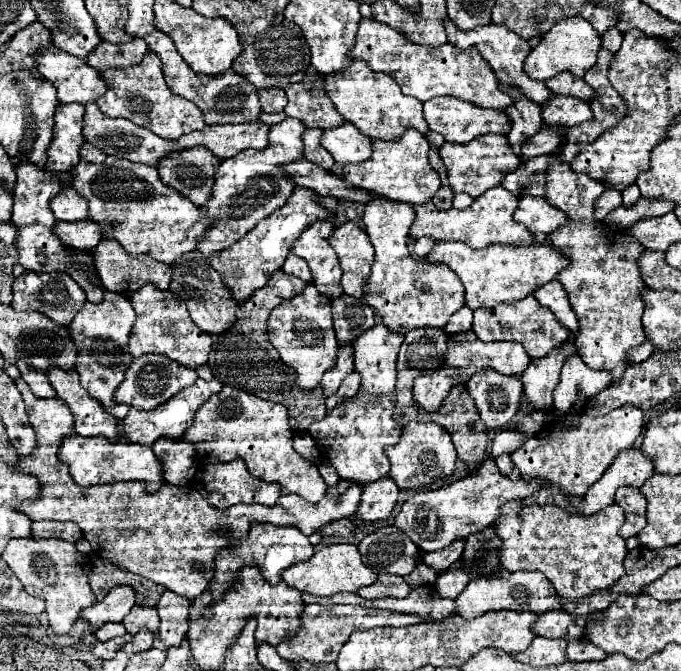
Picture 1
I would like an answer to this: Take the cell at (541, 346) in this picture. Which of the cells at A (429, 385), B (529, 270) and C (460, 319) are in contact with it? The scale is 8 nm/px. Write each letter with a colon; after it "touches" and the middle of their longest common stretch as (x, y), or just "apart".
A: touches (503, 340)
B: touches (503, 302)
C: touches (472, 320)

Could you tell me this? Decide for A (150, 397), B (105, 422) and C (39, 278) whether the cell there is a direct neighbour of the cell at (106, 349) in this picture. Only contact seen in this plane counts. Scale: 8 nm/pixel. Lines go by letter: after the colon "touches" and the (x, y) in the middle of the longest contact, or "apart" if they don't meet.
A: touches (121, 382)
B: touches (87, 390)
C: touches (76, 313)

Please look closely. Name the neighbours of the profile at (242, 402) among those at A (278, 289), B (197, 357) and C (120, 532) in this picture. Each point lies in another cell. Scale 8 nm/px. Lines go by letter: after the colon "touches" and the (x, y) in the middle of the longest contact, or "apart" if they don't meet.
A: touches (266, 400)
B: apart
C: touches (303, 498)

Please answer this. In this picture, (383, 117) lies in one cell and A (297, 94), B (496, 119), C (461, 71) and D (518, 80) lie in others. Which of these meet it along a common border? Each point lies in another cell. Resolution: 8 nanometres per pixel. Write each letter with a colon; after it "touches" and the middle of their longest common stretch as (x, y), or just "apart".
A: touches (331, 99)
B: touches (424, 117)
C: touches (391, 77)
D: apart

